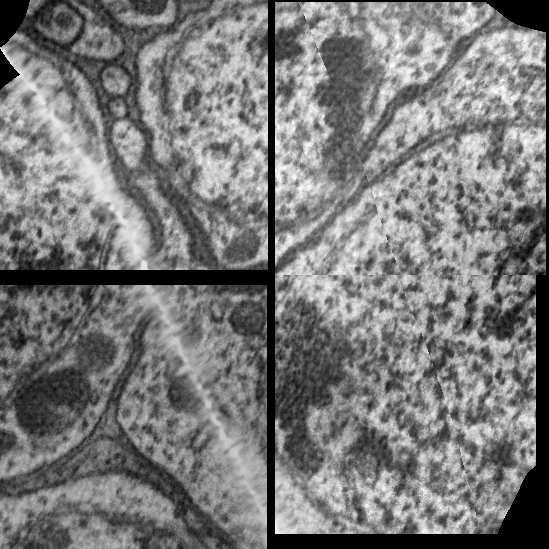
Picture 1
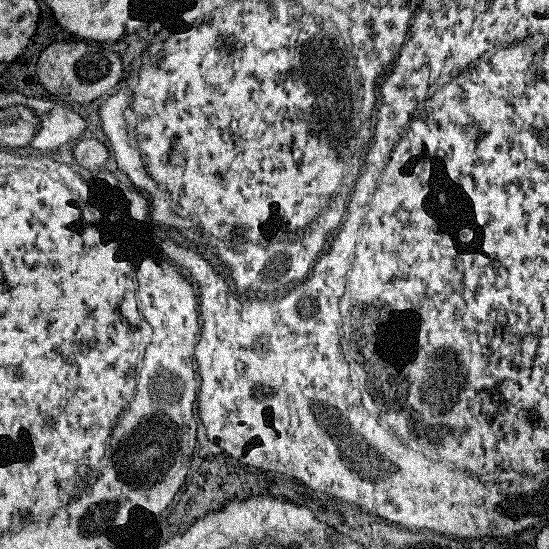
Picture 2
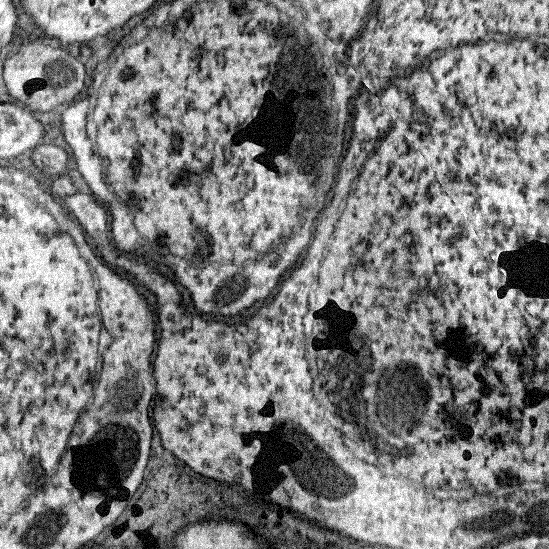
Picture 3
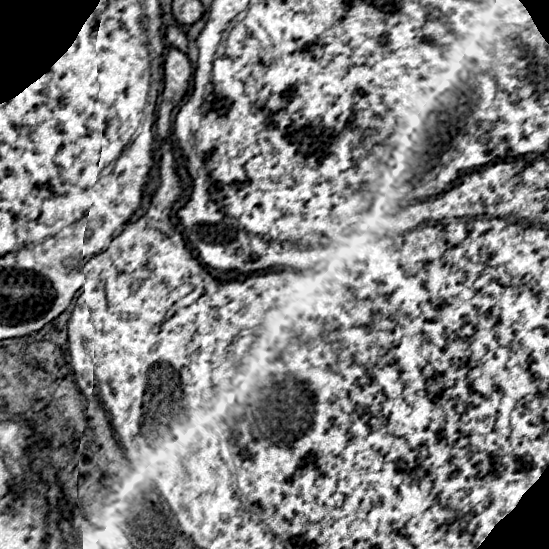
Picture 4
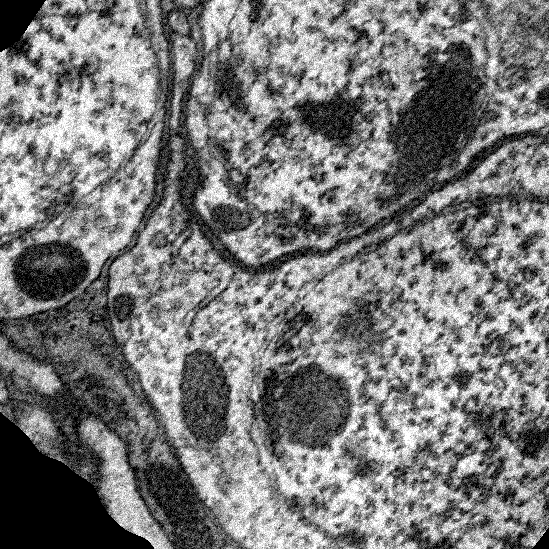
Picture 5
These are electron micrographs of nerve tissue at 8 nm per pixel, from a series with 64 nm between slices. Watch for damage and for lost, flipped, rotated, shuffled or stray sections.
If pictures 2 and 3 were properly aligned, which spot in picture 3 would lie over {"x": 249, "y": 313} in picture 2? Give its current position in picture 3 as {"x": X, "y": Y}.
{"x": 210, "y": 322}

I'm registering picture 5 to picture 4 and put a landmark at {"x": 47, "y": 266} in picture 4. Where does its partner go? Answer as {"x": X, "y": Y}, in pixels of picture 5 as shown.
{"x": 79, "y": 235}

